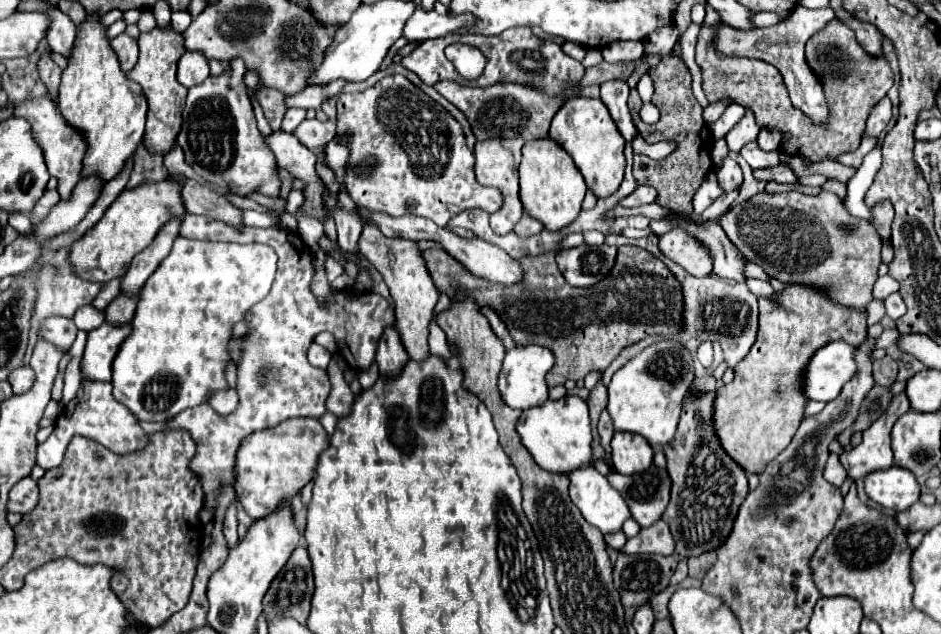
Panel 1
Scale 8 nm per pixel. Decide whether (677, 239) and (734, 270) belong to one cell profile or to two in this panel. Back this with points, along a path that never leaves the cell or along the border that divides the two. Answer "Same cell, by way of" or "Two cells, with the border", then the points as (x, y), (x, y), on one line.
Two cells, with the border (672, 228), (684, 229), (691, 237), (697, 238), (697, 241), (700, 241), (709, 250), (709, 255), (712, 257), (713, 260), (713, 275)

